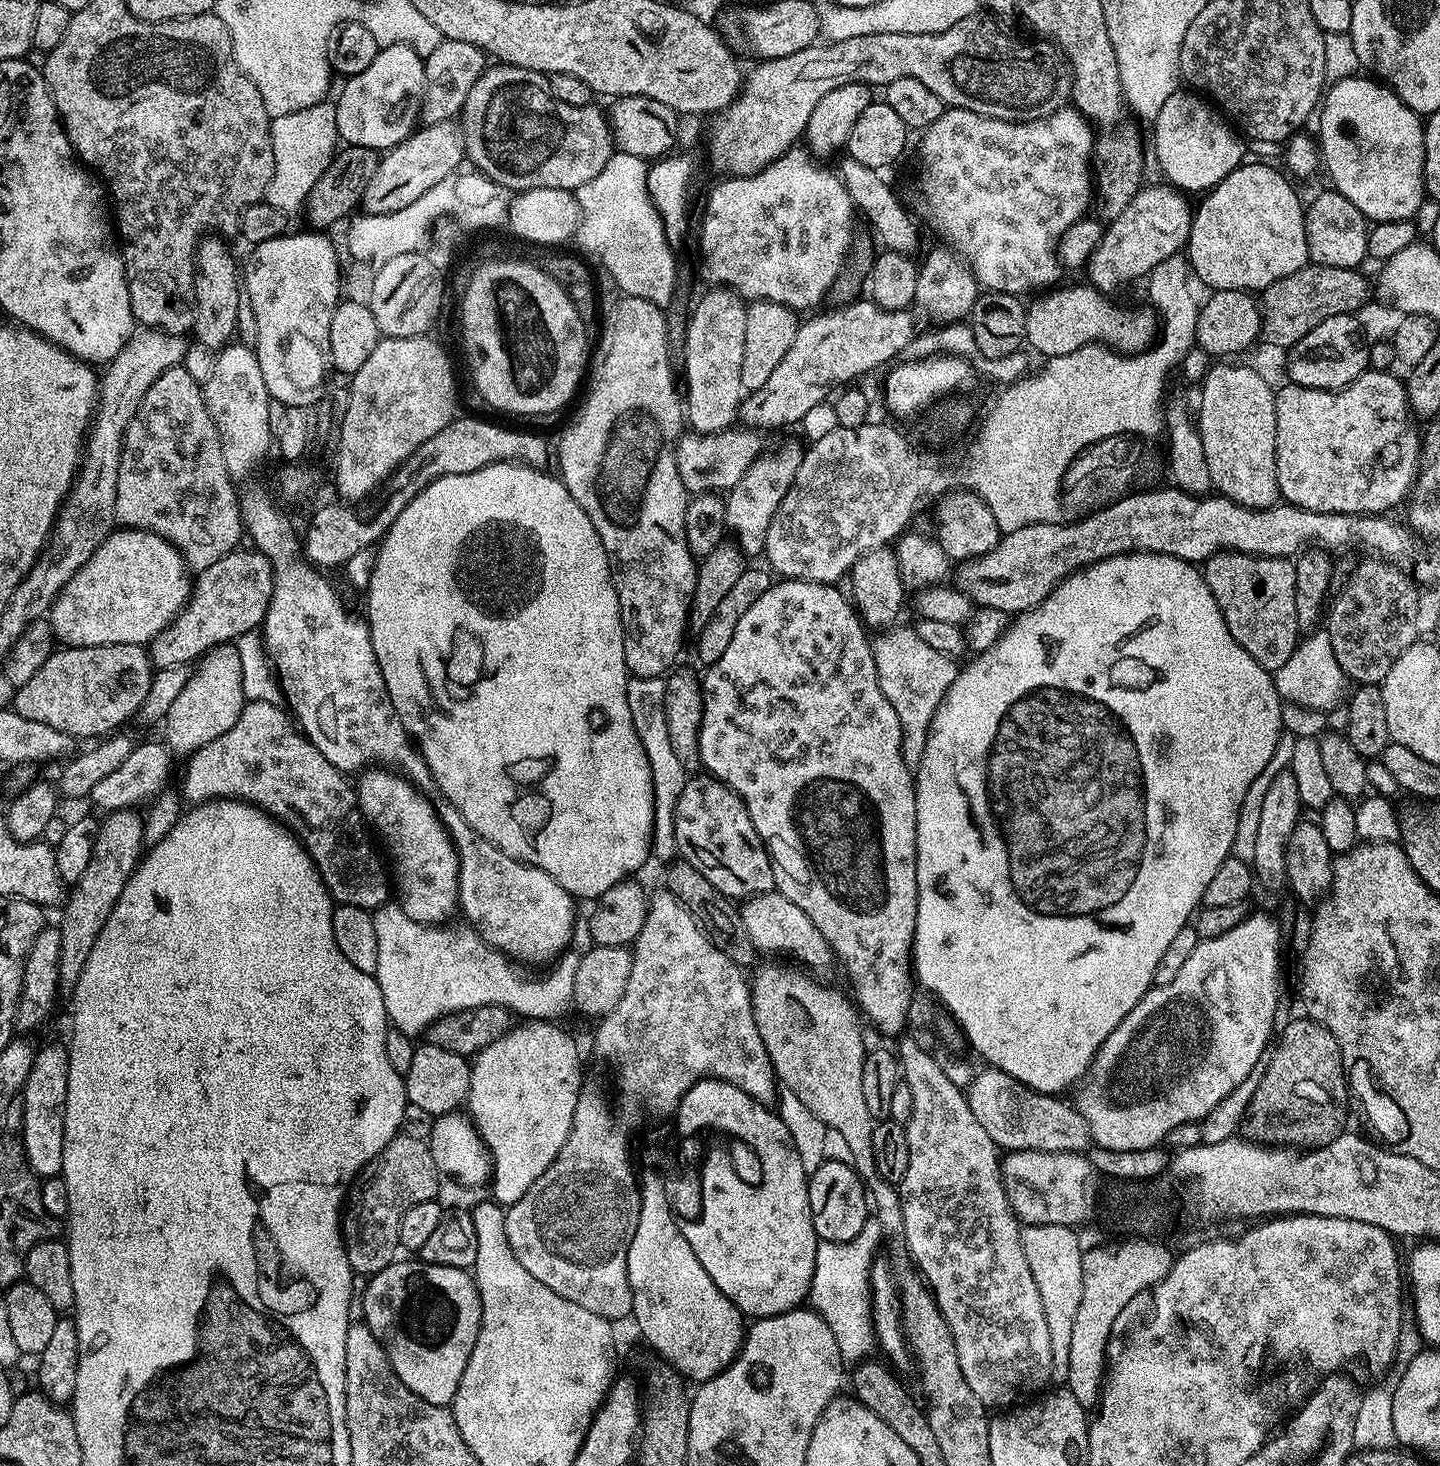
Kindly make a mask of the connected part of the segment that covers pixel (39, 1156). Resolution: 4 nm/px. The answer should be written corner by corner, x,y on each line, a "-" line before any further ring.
63,1045
48,1046
32,1057
32,1069
24,1079
24,1144
25,1161
40,1178
59,1177
63,1166
64,1127
66,1126
66,1082
68,1081
68,1049

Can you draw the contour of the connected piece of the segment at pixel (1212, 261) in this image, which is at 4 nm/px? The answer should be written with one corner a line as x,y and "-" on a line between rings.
1252,162
1256,164
1241,163
1239,168
1235,168
1230,174
1226,174
1226,178
1222,178
1222,182
1218,182
1215,188
1211,189
1203,197
1204,200
1199,205
1195,205
1192,214
1192,225
1190,226
1190,234
1188,235
1188,243
1186,245
1187,261
1190,265
1194,276
1197,276
1204,284
1209,284
1212,290
1234,290
1235,288
1243,288
1245,290
1263,290
1269,288
1274,282
1278,282
1282,278
1286,278
1290,274
1294,274
1298,270
1302,270
1305,264
1309,263
1308,247
1306,246
1306,226
1304,225
1305,205
1300,205
1300,196
1292,189
1292,184
1279,172
1276,168
1271,168
1268,162

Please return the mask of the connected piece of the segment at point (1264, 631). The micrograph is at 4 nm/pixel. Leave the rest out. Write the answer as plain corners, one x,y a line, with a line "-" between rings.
1225,552
1209,556
1203,561
1202,571
1206,586
1210,586
1210,594
1214,594
1214,602
1218,602
1222,618
1226,622
1226,630
1258,662
1267,672
1275,674
1279,668
1286,666
1290,654
1294,654
1302,633
1298,626
1298,602
1294,602
1296,593
1296,565
1291,559
1279,556
1249,556
1247,552

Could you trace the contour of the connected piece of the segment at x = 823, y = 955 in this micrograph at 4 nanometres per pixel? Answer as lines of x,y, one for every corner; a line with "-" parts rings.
778,890
747,899
740,908
740,917
757,953
785,952
788,956
797,956
804,964
828,964
834,959
828,939
820,933
818,926

